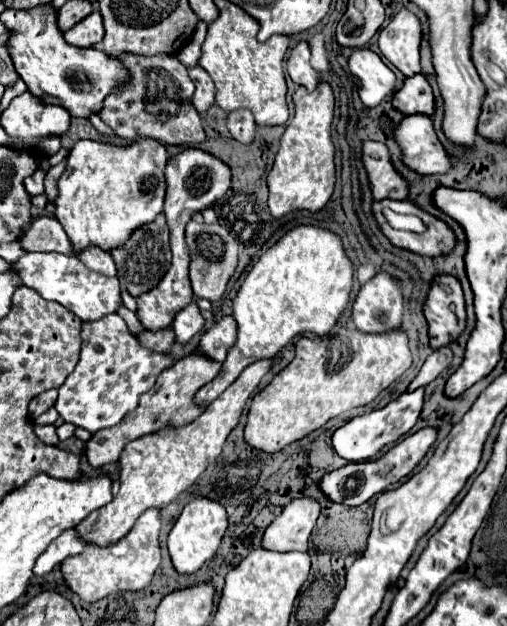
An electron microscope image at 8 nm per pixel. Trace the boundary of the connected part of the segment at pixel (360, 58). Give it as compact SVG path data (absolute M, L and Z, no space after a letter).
M357 48L349 58L351 74L359 84L359 98L365 106L379 106L395 90L395 72L369 48Z

